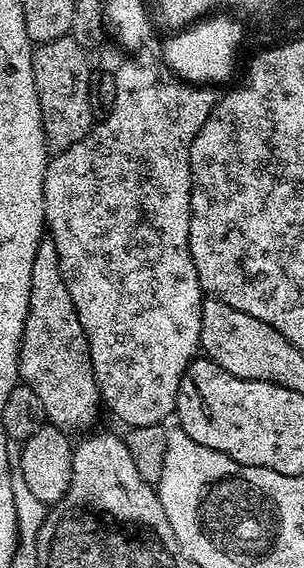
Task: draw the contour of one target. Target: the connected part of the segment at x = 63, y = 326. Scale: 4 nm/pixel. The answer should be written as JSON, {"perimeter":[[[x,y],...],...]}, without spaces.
{"perimeter":[[[49,238],[38,243],[36,258],[32,258],[30,305],[18,347],[18,374],[21,383],[31,387],[40,398],[46,420],[55,428],[70,434],[93,429],[90,427],[98,416],[98,404],[100,408],[98,380],[94,377],[84,326],[80,326],[72,294],[68,294],[68,286],[64,286],[60,274],[60,254],[56,254],[56,246]]]}

